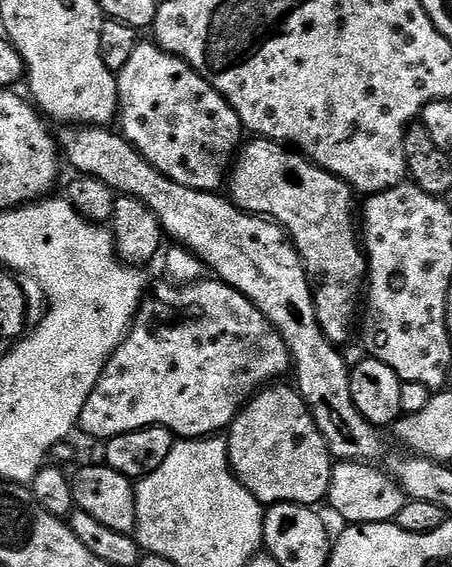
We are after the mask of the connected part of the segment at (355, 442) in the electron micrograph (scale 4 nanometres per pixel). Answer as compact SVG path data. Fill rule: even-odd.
M88 125L86 127L67 127L63 133L63 141L61 137L61 153L67 161L76 169L76 174L86 175L89 177L96 177L101 179L108 187L114 189L116 194L125 197L135 197L138 201L143 201L147 207L155 215L163 227L164 234L168 238L171 237L172 242L178 243L182 248L190 249L192 253L197 254L204 263L204 266L208 270L213 269L214 273L220 280L223 280L226 285L232 285L237 291L241 291L241 295L245 295L250 299L251 302L257 307L257 311L261 311L265 315L265 319L269 319L269 323L272 327L280 333L285 339L285 343L289 347L291 352L291 359L293 362L293 374L295 373L294 384L299 390L299 394L303 397L303 402L310 409L313 419L317 423L317 427L323 433L323 437L327 440L327 446L331 448L332 458L338 459L340 462L345 461L362 461L364 463L375 463L378 462L378 457L383 453L383 437L380 430L373 424L369 423L369 419L365 419L365 415L361 415L361 411L357 411L357 403L353 403L353 391L351 390L351 369L347 361L338 353L336 342L331 341L325 335L325 331L321 327L319 322L319 312L315 310L315 294L311 291L311 280L307 277L307 268L303 266L303 260L299 257L299 252L295 249L295 245L291 241L290 237L287 236L287 230L281 225L275 224L274 221L260 217L253 213L247 213L245 210L240 209L234 201L228 199L226 196L220 195L218 192L206 193L205 191L197 191L193 187L181 187L181 183L173 183L173 179L169 179L165 175L161 175L161 171L157 171L151 166L148 161L142 157L139 152L127 142L127 138L123 136L122 132L116 131L111 127L100 127L98 125Z

